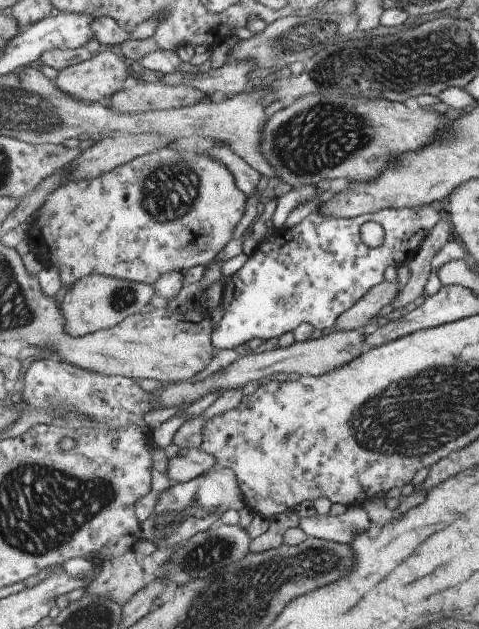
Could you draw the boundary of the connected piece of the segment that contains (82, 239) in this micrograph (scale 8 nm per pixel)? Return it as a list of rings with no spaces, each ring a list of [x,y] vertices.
[[[168,147],[147,155],[142,155],[129,163],[116,167],[110,173],[104,173],[104,175],[96,177],[96,179],[70,181],[61,185],[58,189],[47,195],[44,204],[39,209],[39,217],[34,223],[36,227],[34,237],[47,246],[50,263],[60,269],[62,285],[67,290],[85,279],[86,275],[92,276],[92,273],[100,273],[100,275],[106,275],[106,277],[120,277],[120,279],[128,279],[128,281],[132,282],[155,285],[160,280],[160,277],[164,277],[166,273],[180,272],[184,274],[188,273],[192,267],[202,265],[205,268],[208,263],[212,263],[216,259],[216,255],[232,241],[232,238],[240,233],[236,230],[236,225],[244,217],[246,205],[248,205],[246,201],[248,201],[248,196],[238,187],[234,173],[230,173],[230,169],[226,165],[222,165],[220,161],[216,161],[212,155],[208,155],[205,152],[178,151],[178,149],[170,149]]]

